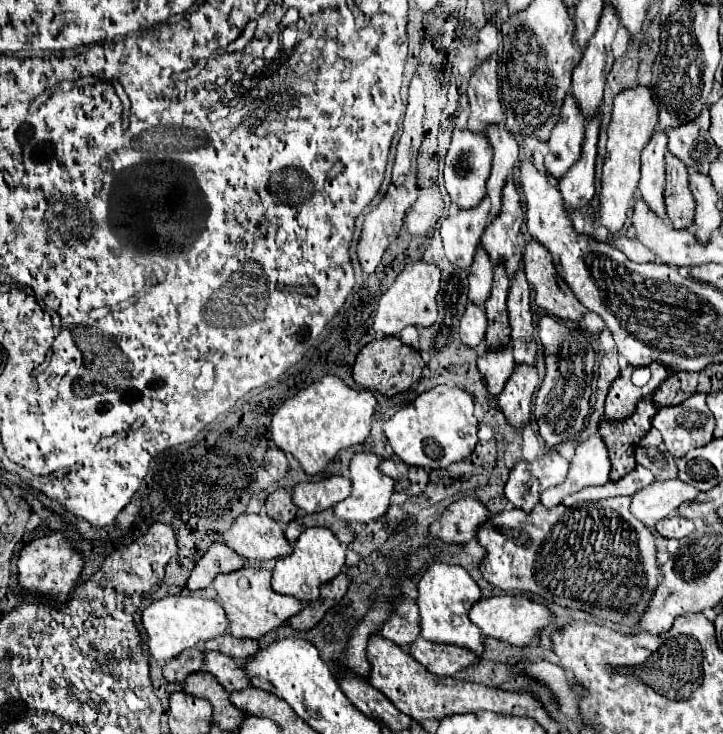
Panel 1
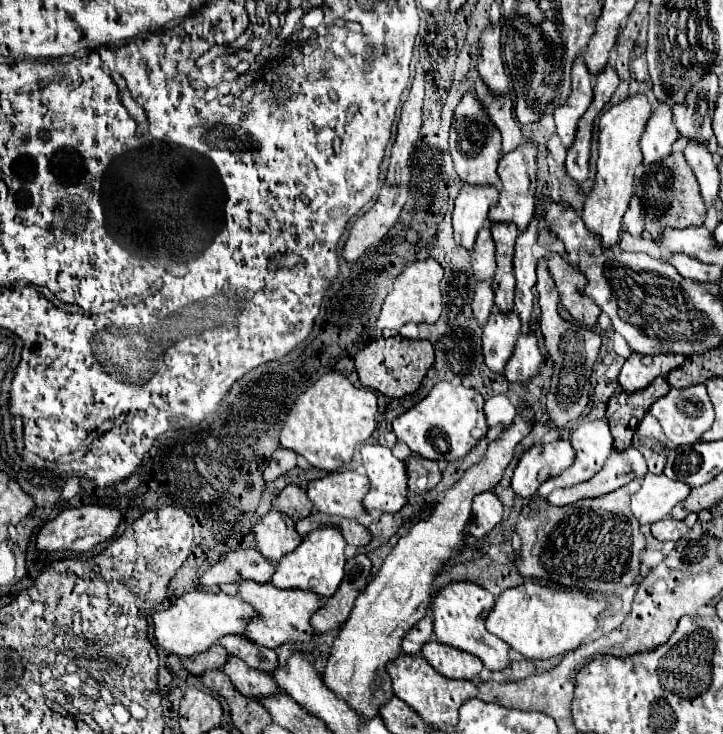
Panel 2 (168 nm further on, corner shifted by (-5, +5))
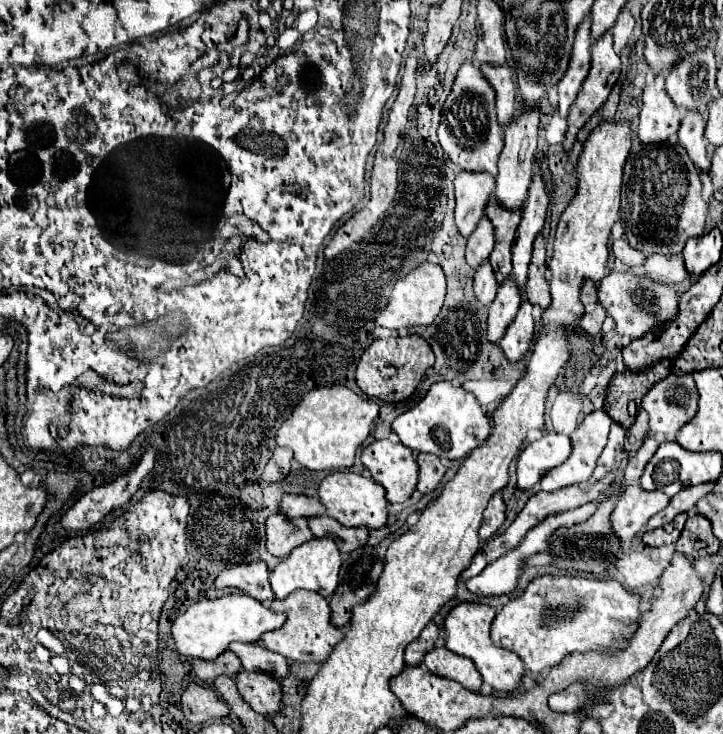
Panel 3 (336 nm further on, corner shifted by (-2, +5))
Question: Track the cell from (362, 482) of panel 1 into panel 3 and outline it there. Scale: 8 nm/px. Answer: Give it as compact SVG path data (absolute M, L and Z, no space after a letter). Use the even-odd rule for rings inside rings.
M377 440L373 444L369 444L363 454L361 454L361 462L365 464L365 468L373 474L373 480L379 482L385 492L387 492L387 500L389 502L405 502L411 492L415 490L417 484L417 476L419 476L419 466L417 466L417 454L413 450L407 450L401 442L393 444L391 440Z

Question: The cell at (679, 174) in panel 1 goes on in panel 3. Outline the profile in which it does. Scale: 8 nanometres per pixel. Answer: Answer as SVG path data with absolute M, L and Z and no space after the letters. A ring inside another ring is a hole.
M663 142L663 144L635 144L629 152L629 158L623 166L623 186L621 186L621 208L619 218L623 222L625 234L623 238L643 252L649 254L681 254L685 242L689 238L699 238L707 232L707 202L701 198L701 180L699 170L687 156L685 148L679 142Z

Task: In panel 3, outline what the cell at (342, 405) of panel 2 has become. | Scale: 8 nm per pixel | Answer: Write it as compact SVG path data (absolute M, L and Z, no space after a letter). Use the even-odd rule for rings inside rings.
M323 386L323 388L315 388L315 390L311 390L301 400L301 404L293 410L291 418L287 422L283 422L283 426L277 432L277 444L291 448L293 454L295 454L295 460L301 466L309 468L309 470L341 470L341 468L351 468L353 462L355 462L357 448L371 434L371 428L373 428L373 422L375 422L377 414L379 414L379 404L375 400L357 396L347 386Z

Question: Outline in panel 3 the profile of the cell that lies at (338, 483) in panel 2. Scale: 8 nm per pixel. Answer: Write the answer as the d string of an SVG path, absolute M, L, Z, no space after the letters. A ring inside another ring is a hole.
M349 470L331 472L329 476L325 476L319 486L319 500L325 504L327 514L339 520L343 526L367 526L369 530L373 530L383 528L389 520L389 502L385 498L385 488L371 478Z

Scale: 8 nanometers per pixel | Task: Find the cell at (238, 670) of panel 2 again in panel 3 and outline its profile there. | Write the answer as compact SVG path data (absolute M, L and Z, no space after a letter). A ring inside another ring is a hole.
M239 672L237 688L243 700L259 714L273 718L281 712L281 684L263 672Z

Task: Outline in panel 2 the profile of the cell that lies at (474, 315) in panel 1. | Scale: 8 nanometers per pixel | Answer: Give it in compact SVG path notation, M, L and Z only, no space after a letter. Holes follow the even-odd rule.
M478 282L476 284L476 294L474 294L474 302L472 302L472 310L474 310L474 318L478 320L480 326L486 324L486 320L490 318L494 308L494 290L492 290L492 282Z

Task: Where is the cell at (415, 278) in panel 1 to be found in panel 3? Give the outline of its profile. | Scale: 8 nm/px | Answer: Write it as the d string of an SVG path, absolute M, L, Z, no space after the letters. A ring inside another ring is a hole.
M423 262L415 270L411 270L405 278L395 282L393 294L389 298L389 304L381 310L377 316L377 324L383 328L399 330L399 328L411 328L411 326L427 326L433 324L435 316L439 314L445 298L445 274L439 264Z

